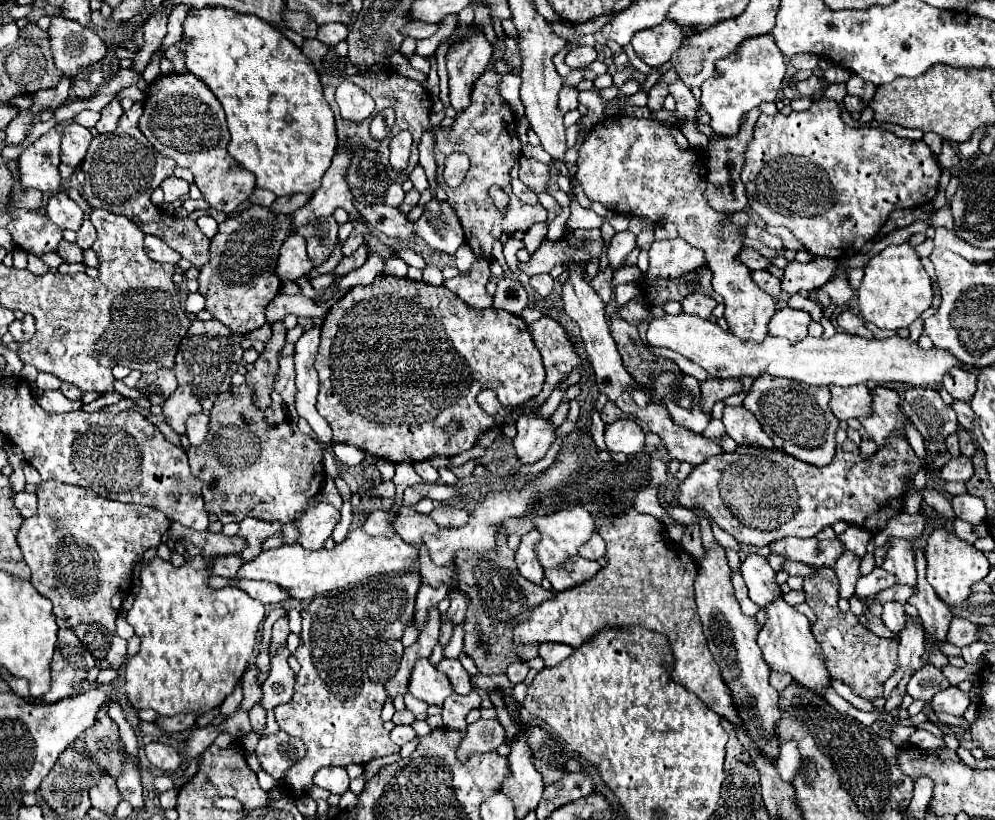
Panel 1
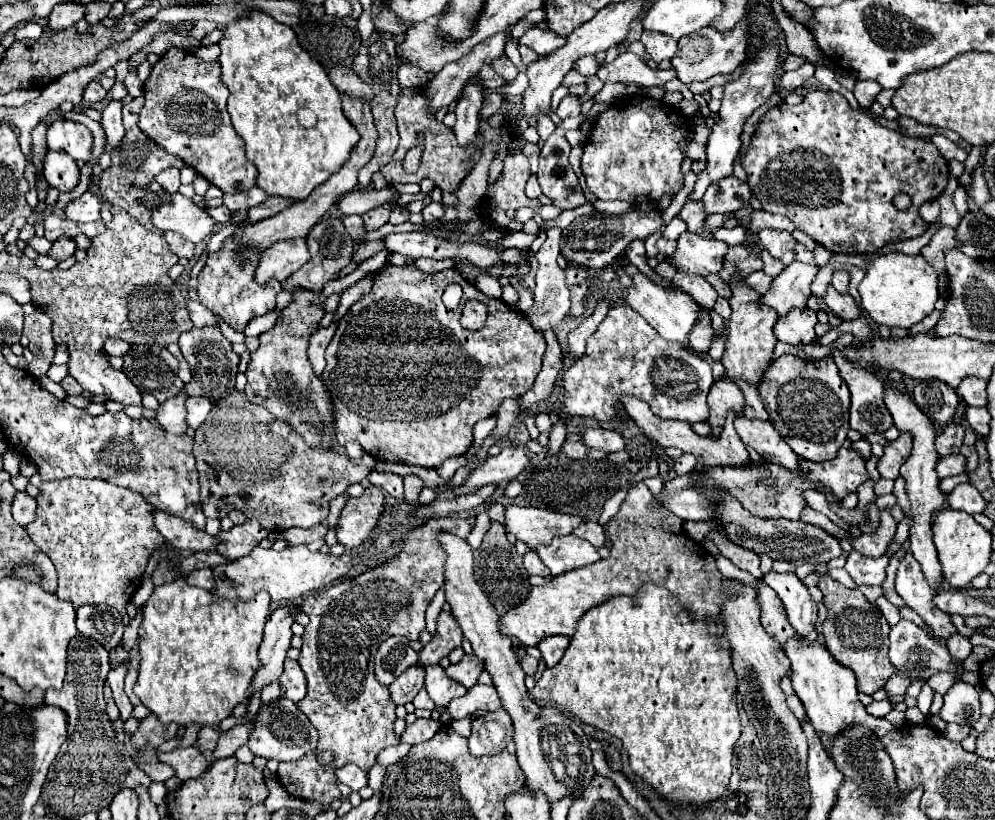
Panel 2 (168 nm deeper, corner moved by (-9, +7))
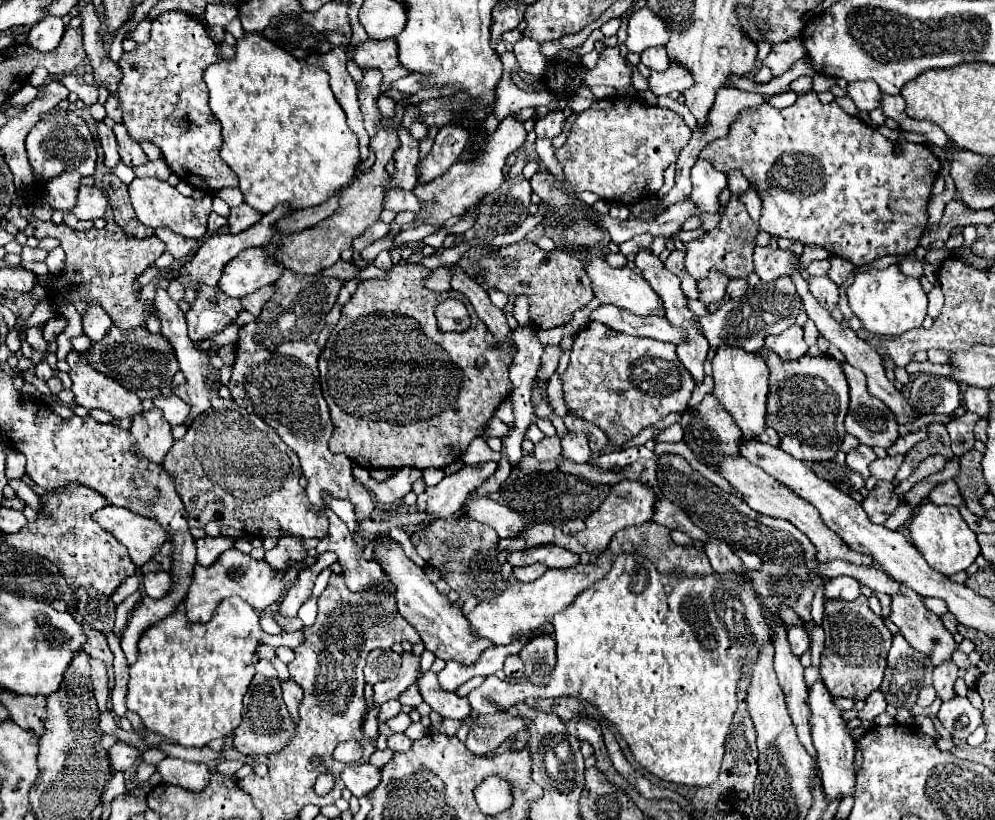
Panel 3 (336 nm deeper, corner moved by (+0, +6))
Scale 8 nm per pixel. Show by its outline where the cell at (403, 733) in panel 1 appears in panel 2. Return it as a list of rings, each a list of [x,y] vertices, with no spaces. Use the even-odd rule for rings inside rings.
[[[428,718],[428,720],[416,720],[414,724],[410,724],[402,732],[400,740],[406,742],[406,744],[410,744],[410,746],[414,746],[414,744],[420,744],[420,742],[430,740],[440,728],[442,728],[442,724],[436,722],[436,720],[432,720],[432,718]]]

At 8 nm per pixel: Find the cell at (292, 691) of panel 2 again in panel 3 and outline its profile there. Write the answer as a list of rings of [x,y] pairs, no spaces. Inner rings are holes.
[[[293,679],[283,681],[281,683],[281,689],[283,689],[283,701],[285,701],[289,713],[297,719],[297,707],[299,707],[299,701],[303,697],[303,689]]]

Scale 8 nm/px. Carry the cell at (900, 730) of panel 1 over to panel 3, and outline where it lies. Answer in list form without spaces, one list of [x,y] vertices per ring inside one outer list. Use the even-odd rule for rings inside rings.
[[[817,679],[807,689],[807,707],[809,707],[809,725],[813,735],[813,745],[817,749],[817,767],[821,773],[825,797],[831,801],[835,797],[853,795],[855,787],[855,771],[853,771],[853,755],[855,755],[855,739],[851,735],[851,729],[847,727],[847,721],[841,717],[843,711],[835,707],[833,695],[829,689],[825,689],[823,681]]]

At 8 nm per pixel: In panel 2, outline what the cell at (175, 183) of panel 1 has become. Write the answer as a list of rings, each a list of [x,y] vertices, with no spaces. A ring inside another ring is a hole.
[[[166,168],[162,170],[156,178],[154,178],[166,192],[178,192],[178,186],[180,186],[180,170],[178,168]]]

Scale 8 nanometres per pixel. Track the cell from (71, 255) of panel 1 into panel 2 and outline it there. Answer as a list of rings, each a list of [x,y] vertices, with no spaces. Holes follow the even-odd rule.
[[[60,236],[60,238],[52,244],[52,248],[50,248],[48,256],[50,256],[50,258],[54,258],[56,262],[60,262],[60,260],[66,260],[68,256],[72,256],[72,254],[74,254],[74,250],[76,250],[76,244],[74,244],[70,238]]]

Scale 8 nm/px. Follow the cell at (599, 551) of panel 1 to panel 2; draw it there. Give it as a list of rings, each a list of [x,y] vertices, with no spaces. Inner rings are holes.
[[[592,520],[580,524],[576,530],[572,530],[572,534],[578,536],[578,538],[582,538],[582,540],[588,540],[588,542],[590,542],[592,546],[596,546],[596,548],[604,546],[604,542],[606,542],[604,528],[602,528],[598,522],[592,522]]]

